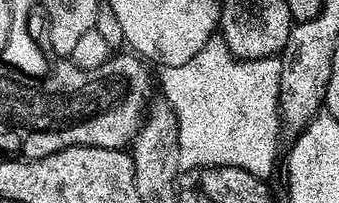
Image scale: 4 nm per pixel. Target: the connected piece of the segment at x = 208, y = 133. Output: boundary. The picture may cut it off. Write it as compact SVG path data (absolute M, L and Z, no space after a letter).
M212 36L192 56L179 66L161 67L162 94L174 109L178 121L178 141L180 158L183 163L197 168L207 166L231 166L244 168L258 178L269 179L271 173L266 166L275 169L278 162L278 130L280 131L280 111L278 109L278 89L280 88L281 61L277 57L251 58L243 60L235 58L225 40L221 36Z

